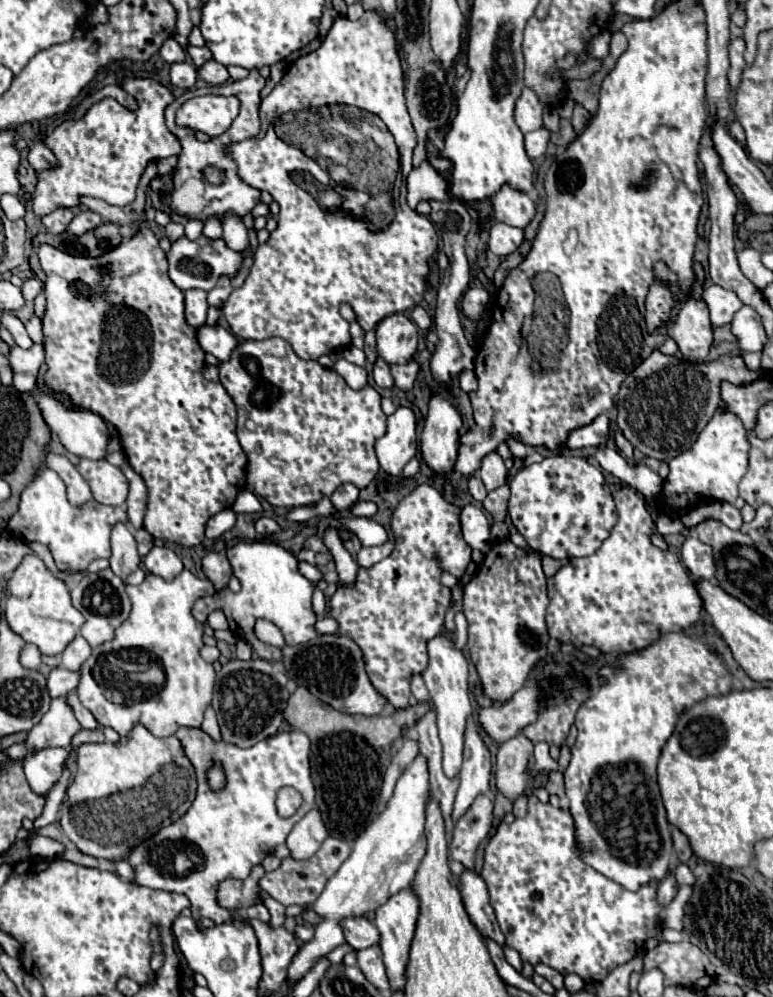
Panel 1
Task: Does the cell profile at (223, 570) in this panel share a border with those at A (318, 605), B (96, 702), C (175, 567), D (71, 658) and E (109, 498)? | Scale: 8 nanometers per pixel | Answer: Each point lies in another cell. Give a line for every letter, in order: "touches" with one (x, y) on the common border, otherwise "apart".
A: apart
B: touches (210, 582)
C: apart
D: apart
E: apart

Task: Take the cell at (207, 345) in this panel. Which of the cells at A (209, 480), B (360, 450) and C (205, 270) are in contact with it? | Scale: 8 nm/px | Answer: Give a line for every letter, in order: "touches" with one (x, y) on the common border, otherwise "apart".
A: touches (197, 342)
B: touches (231, 352)
C: apart

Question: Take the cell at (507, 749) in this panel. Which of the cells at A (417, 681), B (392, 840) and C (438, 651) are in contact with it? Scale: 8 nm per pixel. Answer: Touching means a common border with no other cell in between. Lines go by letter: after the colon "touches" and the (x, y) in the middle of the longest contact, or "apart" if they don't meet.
A: apart
B: apart
C: apart

